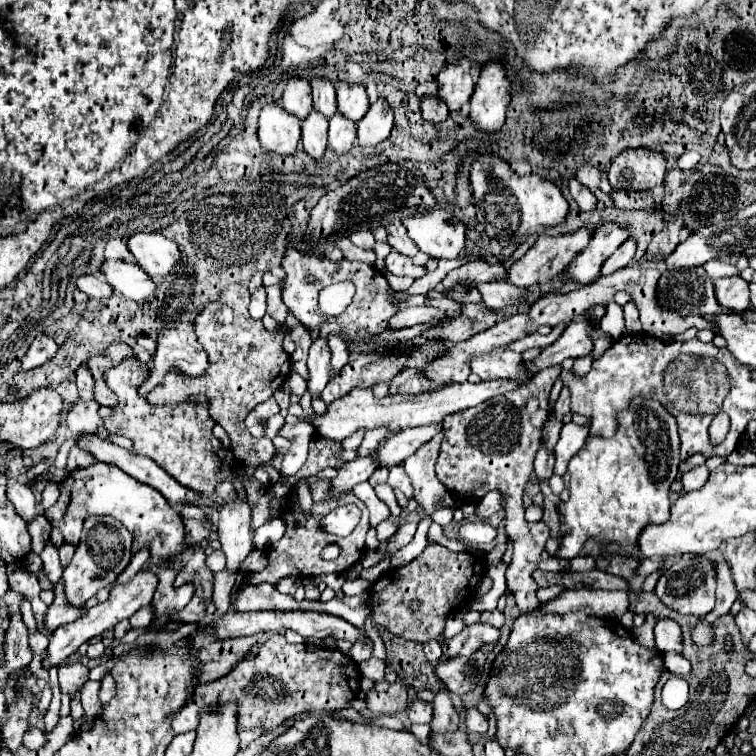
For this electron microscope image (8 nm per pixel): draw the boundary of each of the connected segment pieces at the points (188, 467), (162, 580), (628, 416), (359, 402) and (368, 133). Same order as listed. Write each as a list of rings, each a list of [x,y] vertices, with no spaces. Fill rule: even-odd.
[[[126,358],[120,366],[110,368],[104,378],[106,384],[116,392],[118,406],[114,414],[106,418],[106,430],[110,434],[122,434],[134,442],[134,452],[152,458],[182,486],[188,486],[202,494],[212,494],[216,484],[230,480],[242,484],[242,474],[234,472],[236,458],[224,448],[224,444],[212,434],[214,420],[208,414],[208,402],[204,396],[192,398],[192,402],[172,406],[152,406],[138,396],[138,386],[146,380],[148,366],[138,358]]]
[[[96,462],[92,466],[70,472],[60,482],[58,502],[52,508],[44,510],[44,516],[48,518],[48,522],[62,532],[68,544],[78,542],[82,520],[86,520],[88,516],[104,516],[104,514],[118,518],[128,528],[128,532],[134,536],[134,548],[132,548],[134,554],[138,550],[150,550],[148,570],[152,570],[158,576],[158,586],[150,604],[154,608],[154,614],[160,616],[160,614],[180,612],[192,600],[195,591],[190,584],[184,584],[178,590],[174,590],[172,586],[176,574],[184,568],[182,554],[192,550],[190,548],[192,544],[188,544],[188,538],[186,538],[188,534],[184,530],[182,516],[168,504],[168,500],[158,490],[142,482],[136,482],[132,476],[128,476],[120,468],[112,464],[104,464],[104,462]]]
[[[636,400],[632,410],[624,412],[620,418],[620,428],[614,438],[596,438],[588,436],[586,446],[570,460],[568,464],[568,484],[570,484],[570,498],[560,502],[560,528],[564,528],[564,540],[560,546],[562,558],[576,558],[582,554],[600,556],[602,546],[614,546],[620,552],[634,550],[638,554],[638,538],[640,530],[650,524],[660,524],[668,520],[670,514],[670,498],[668,490],[678,474],[680,464],[680,438],[676,418],[668,414],[668,410],[658,400]]]
[[[494,380],[494,382],[480,382],[480,384],[462,382],[456,386],[444,386],[436,392],[428,392],[422,396],[386,396],[382,400],[376,400],[372,390],[354,388],[350,394],[336,400],[334,404],[330,404],[328,414],[316,416],[316,420],[312,424],[320,436],[342,442],[348,436],[352,436],[356,430],[374,430],[374,428],[384,426],[388,432],[392,432],[392,430],[400,432],[400,430],[406,430],[412,426],[430,426],[432,422],[442,422],[444,414],[454,414],[456,410],[466,410],[472,406],[478,406],[480,402],[486,402],[488,398],[506,394],[510,390],[514,390],[514,382],[510,382],[510,380]]]
[[[380,98],[368,110],[368,114],[358,122],[358,144],[362,148],[376,148],[382,144],[394,128],[394,114],[392,108]]]

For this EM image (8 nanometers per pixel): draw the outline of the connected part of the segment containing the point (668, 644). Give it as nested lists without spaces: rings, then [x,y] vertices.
[[[662,618],[662,620],[656,620],[656,626],[654,626],[654,638],[656,638],[656,648],[660,652],[682,652],[682,630],[680,626],[670,620],[670,618]]]

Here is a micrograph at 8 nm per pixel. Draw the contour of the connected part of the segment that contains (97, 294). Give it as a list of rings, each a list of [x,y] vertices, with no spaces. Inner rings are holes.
[[[100,274],[80,276],[76,280],[76,286],[78,286],[78,290],[86,292],[90,298],[96,298],[96,300],[106,300],[112,296],[112,288],[108,286],[108,282]]]

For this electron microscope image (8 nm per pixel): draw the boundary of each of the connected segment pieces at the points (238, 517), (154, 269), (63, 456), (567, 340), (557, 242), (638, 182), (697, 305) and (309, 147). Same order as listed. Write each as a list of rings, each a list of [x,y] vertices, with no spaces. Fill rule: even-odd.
[[[224,500],[218,512],[218,540],[226,554],[226,572],[236,574],[252,550],[250,506],[246,502]]]
[[[134,234],[130,236],[128,250],[134,254],[140,268],[156,278],[156,282],[162,282],[182,264],[182,254],[176,242],[162,234]]]
[[[78,400],[70,408],[70,412],[66,414],[68,436],[66,436],[66,442],[58,450],[56,468],[66,466],[68,454],[76,446],[76,438],[80,438],[80,434],[96,434],[100,428],[104,428],[104,418],[98,414],[98,410],[100,410],[100,404],[96,400],[90,400],[90,402]]]
[[[580,318],[576,322],[570,322],[566,326],[564,334],[554,344],[546,346],[542,350],[542,354],[534,362],[528,364],[528,368],[532,372],[538,372],[538,370],[544,370],[548,366],[562,364],[566,358],[578,358],[578,356],[592,352],[594,340],[588,332],[594,328],[600,328],[600,326],[594,324],[590,318]]]
[[[580,228],[578,232],[568,234],[568,236],[560,236],[560,238],[552,238],[552,236],[542,234],[542,236],[534,242],[534,246],[532,246],[518,262],[514,262],[514,264],[506,270],[506,276],[496,278],[496,280],[498,280],[498,282],[508,282],[508,284],[512,284],[512,286],[522,286],[522,288],[530,288],[530,286],[536,286],[536,284],[542,286],[542,284],[554,280],[554,278],[562,272],[562,268],[564,268],[580,250],[586,248],[590,236],[592,236],[592,230],[588,230],[588,228]]]
[[[650,148],[624,150],[618,154],[608,170],[608,180],[614,190],[650,190],[656,184],[664,184],[666,158]]]
[[[704,266],[664,270],[656,286],[656,300],[660,306],[680,316],[716,316],[734,312],[732,308],[724,308],[716,302],[714,282],[706,274]]]
[[[316,110],[302,122],[302,146],[306,154],[310,154],[314,160],[324,158],[326,132],[328,132],[328,120]],[[322,140],[324,140],[324,152],[322,152]]]

